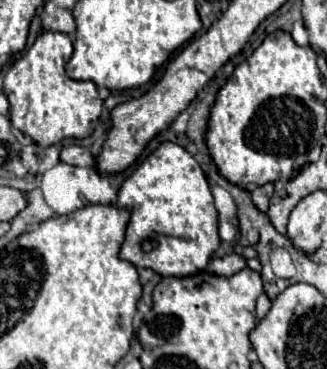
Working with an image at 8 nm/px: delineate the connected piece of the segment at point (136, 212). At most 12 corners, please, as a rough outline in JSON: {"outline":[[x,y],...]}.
{"outline":[[162,142],[122,182],[120,258],[164,278],[220,246],[210,184]]}

